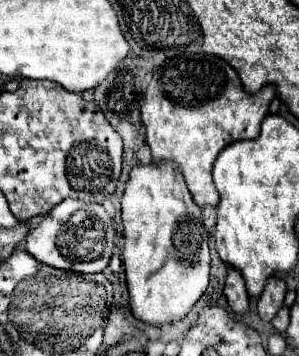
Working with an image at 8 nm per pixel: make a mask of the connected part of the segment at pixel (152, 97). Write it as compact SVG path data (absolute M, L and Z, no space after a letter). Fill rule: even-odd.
M209 57L169 59L165 67L161 67L159 71L153 71L153 77L145 91L143 107L141 107L141 121L145 123L145 139L147 139L147 145L151 147L153 161L155 163L167 161L167 159L175 161L183 171L183 177L187 181L187 187L195 203L199 207L205 207L205 205L215 207L219 203L219 193L211 179L213 161L217 159L219 151L229 143L237 139L255 139L259 135L261 121L267 115L267 109L273 97L275 97L273 85L265 85L259 93L247 93L239 83L239 75L231 73L231 67L221 59L209 59Z

